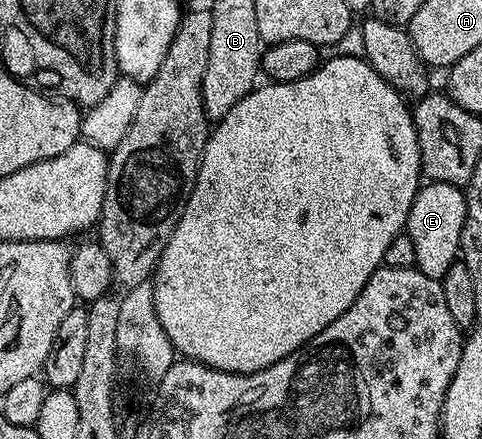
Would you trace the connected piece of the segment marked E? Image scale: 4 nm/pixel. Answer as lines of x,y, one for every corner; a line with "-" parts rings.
425,181
410,204
406,233
414,244
415,269
437,280
461,257
460,241
466,224
465,191
454,184

